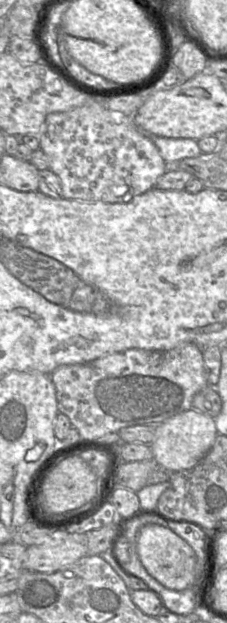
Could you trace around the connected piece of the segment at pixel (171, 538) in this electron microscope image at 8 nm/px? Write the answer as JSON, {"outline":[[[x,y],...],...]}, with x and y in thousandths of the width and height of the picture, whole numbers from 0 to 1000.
{"outline":[[[700,841],[626,846],[608,852],[599,883],[656,923],[736,945],[806,949],[859,939],[863,891],[837,875],[740,846]]]}

